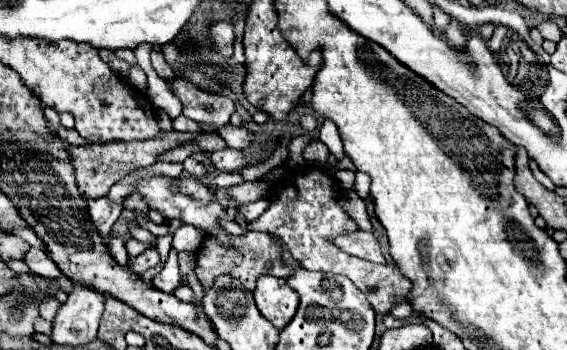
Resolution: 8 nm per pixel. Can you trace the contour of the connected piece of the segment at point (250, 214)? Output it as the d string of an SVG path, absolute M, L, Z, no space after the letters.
M266 198L256 200L256 202L250 202L250 204L242 204L242 206L238 206L236 210L238 210L238 214L242 214L244 220L250 224L250 222L254 222L254 220L264 212L264 208L268 208L268 200L266 200Z

